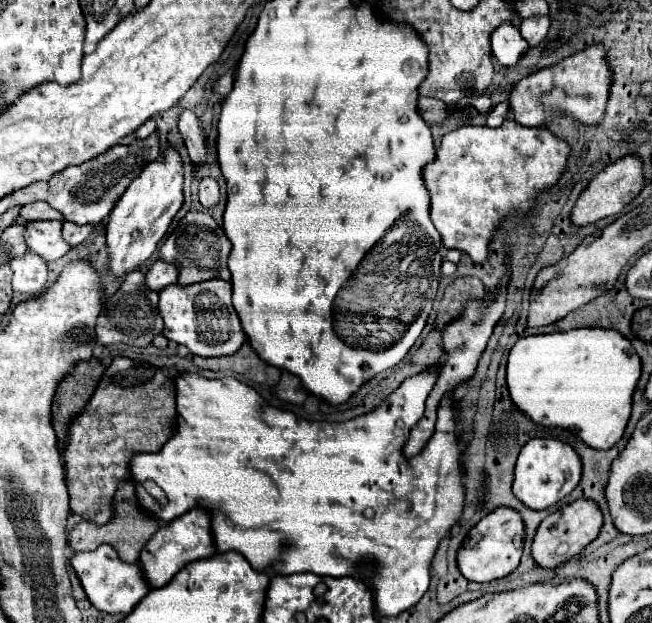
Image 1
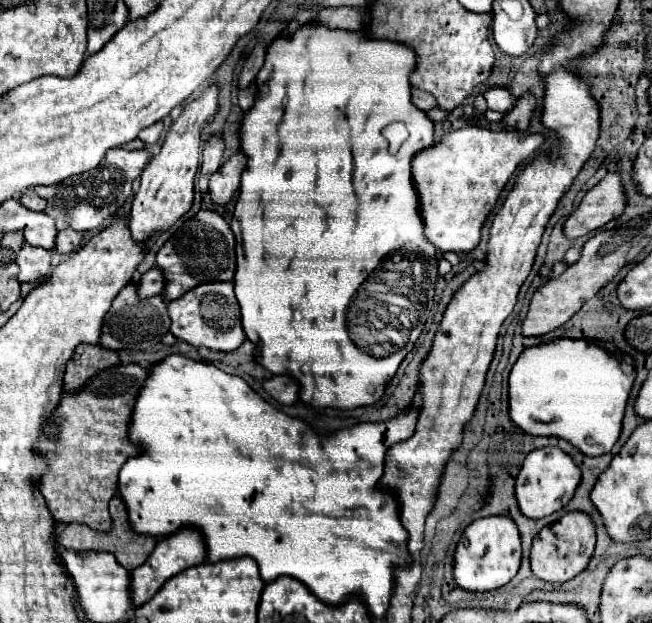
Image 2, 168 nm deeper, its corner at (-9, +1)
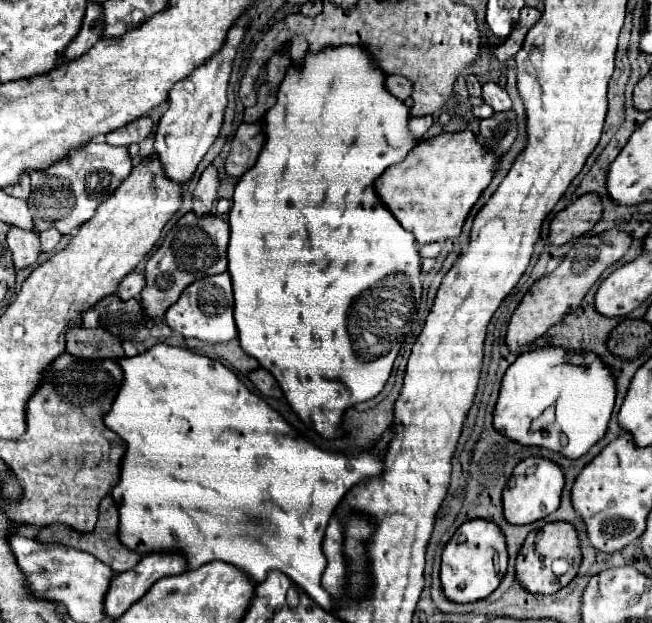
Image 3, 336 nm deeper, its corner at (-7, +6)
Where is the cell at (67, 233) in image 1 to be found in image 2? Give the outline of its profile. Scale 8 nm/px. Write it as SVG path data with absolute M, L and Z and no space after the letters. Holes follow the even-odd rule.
M62 230L56 234L56 246L54 246L54 252L60 252L60 254L70 254L74 250L80 248L84 240L84 232L72 232L72 230Z

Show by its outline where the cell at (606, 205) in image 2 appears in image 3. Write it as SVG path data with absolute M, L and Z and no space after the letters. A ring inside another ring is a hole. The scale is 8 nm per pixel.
M596 193L578 197L572 205L558 211L550 223L550 243L564 245L588 233L602 219L602 199Z

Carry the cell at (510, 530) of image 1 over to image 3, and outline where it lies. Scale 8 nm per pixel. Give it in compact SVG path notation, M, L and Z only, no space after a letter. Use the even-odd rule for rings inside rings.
M470 519L454 533L442 553L442 589L454 603L472 603L488 597L502 581L508 567L508 547L504 531L488 519Z

